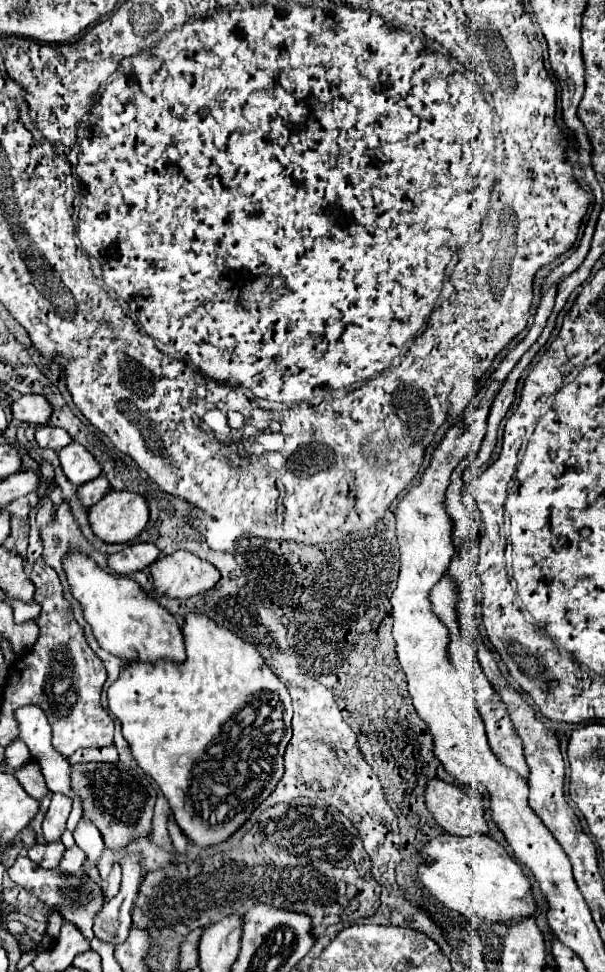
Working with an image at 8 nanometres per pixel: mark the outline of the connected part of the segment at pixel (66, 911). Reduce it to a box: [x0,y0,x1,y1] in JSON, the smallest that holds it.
[10,856,104,940]

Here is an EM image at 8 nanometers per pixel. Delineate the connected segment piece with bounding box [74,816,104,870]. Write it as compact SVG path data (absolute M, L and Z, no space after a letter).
M82 816L74 830L74 840L88 854L88 864L84 866L84 870L96 868L98 858L104 850L104 842L102 842L102 834L98 834L98 828L94 826L94 822L88 822L88 818Z

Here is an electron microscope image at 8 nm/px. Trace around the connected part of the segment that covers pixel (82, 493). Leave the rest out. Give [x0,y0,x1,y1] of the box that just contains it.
[78,474,110,508]

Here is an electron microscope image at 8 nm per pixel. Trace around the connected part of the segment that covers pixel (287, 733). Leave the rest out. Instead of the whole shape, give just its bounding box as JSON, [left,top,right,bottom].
[108,612,292,846]

